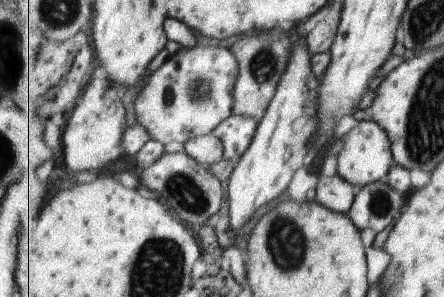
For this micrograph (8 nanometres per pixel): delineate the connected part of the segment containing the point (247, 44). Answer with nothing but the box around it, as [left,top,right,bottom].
[229,32,291,122]

